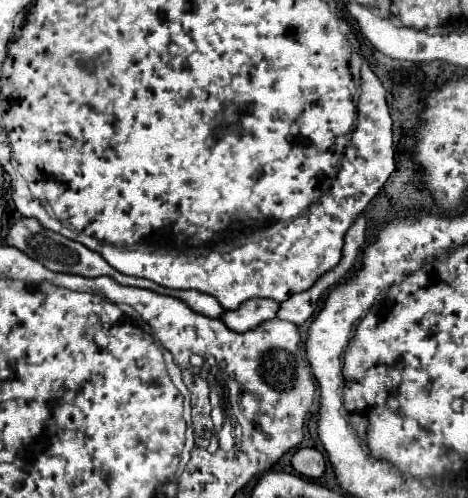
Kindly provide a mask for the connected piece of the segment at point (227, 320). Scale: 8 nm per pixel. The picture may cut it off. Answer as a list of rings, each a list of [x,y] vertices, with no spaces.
[[[254,298],[242,304],[238,310],[226,310],[226,314],[222,314],[222,322],[234,332],[246,332],[266,320],[276,318],[276,312],[278,302],[266,298]]]

